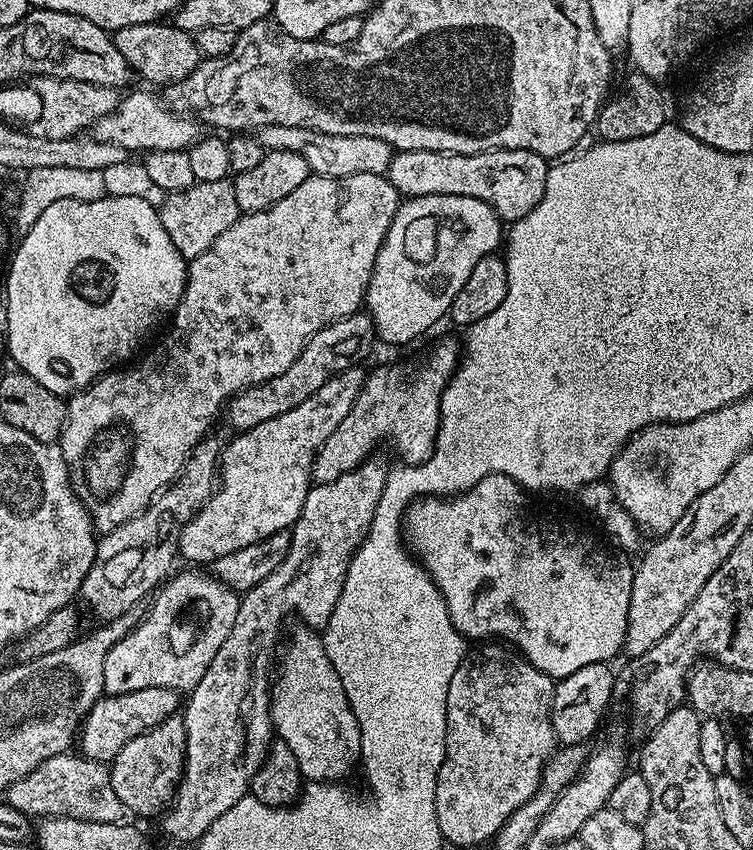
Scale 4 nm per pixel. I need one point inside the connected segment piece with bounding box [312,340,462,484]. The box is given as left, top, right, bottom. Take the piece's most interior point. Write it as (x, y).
(403, 408)

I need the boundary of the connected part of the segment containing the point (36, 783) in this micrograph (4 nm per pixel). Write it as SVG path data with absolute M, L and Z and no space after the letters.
M63 752L54 758L46 758L46 762L30 770L26 778L18 778L18 782L6 789L6 803L29 818L69 816L90 822L117 823L126 809L118 794L114 794L109 765L90 760L83 754L72 755Z

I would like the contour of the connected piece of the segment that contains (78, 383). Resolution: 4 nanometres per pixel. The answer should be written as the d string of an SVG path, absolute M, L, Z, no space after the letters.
M105 195L94 202L78 202L63 200L53 202L38 217L38 222L23 233L20 245L12 256L12 265L8 268L8 285L4 288L4 320L8 323L8 352L19 371L30 374L46 390L54 390L54 394L68 398L81 388L87 388L104 373L113 371L117 366L133 359L136 347L144 340L144 335L155 324L163 325L175 313L178 302L184 293L188 281L188 264L182 254L178 254L178 246L170 242L170 234L166 234L166 226L162 226L162 218L158 208L138 197L118 197Z

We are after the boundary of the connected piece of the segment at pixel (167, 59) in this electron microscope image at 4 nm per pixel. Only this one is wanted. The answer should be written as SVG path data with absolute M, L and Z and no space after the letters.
M172 22L155 24L139 24L138 26L122 26L111 33L114 46L122 50L122 58L131 66L133 73L152 84L167 86L185 80L200 65L202 59L195 35L183 32Z

